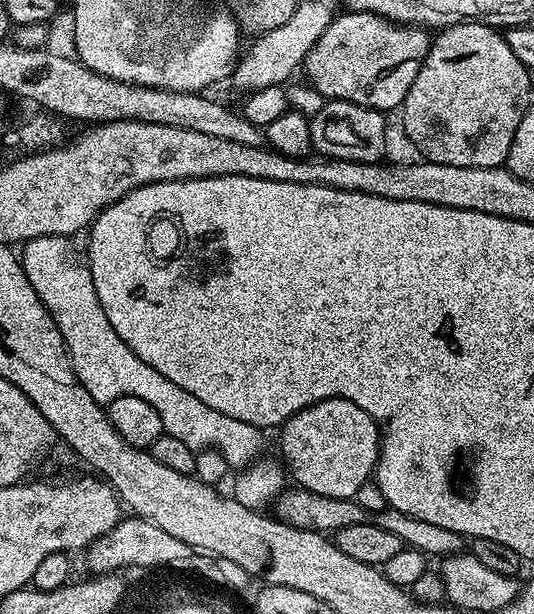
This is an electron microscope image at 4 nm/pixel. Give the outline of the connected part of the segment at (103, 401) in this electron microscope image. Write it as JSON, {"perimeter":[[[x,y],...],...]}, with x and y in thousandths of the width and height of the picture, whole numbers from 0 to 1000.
{"perimeter":[[[77,384],[43,399],[37,422],[47,450],[69,482],[82,490],[120,550],[135,603],[142,616],[150,616],[150,629],[157,629],[176,653],[193,661],[204,661],[227,645],[270,648],[270,655],[300,674],[309,708],[337,713],[345,726],[365,733],[403,723],[410,739],[440,765],[459,764],[491,730],[493,705],[487,699],[464,694],[464,687],[448,687],[444,681],[427,681],[427,674],[412,674],[412,668],[397,668],[397,661],[375,655],[375,648],[352,642],[352,635],[330,629],[330,622],[315,622],[315,616],[285,603],[277,590],[262,590],[225,544],[210,537],[210,524],[202,524],[202,511],[195,511],[195,498],[180,480],[169,438],[139,423],[129,397],[125,386]]]}

